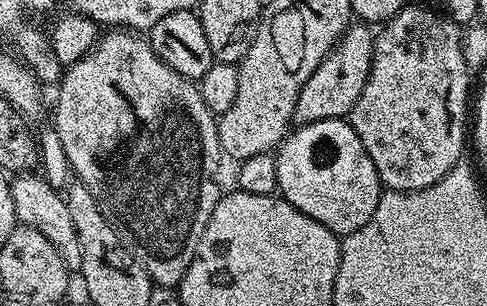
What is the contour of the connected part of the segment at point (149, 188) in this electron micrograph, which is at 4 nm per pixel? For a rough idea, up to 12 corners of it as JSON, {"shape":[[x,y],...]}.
{"shape":[[142,34],[57,84],[55,135],[152,284],[178,288],[219,125]]}

